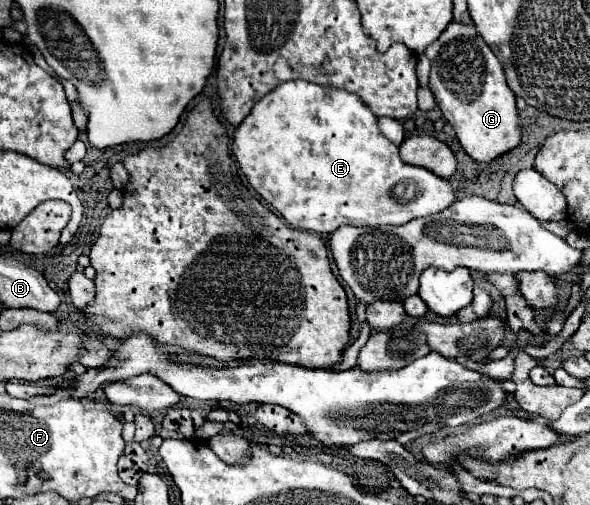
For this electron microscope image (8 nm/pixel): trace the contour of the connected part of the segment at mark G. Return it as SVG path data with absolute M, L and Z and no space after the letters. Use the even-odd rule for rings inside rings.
M451 23L441 37L425 49L425 55L431 61L429 89L433 91L445 121L455 129L461 147L475 161L489 163L519 145L521 129L515 95L507 85L503 65L473 23Z

